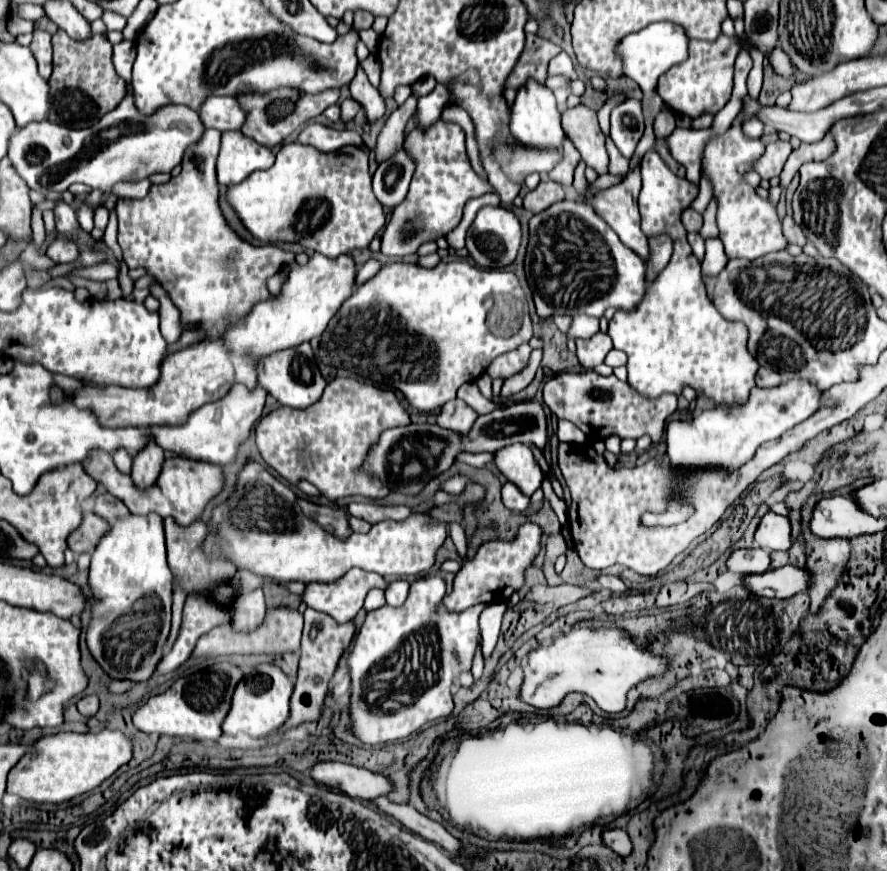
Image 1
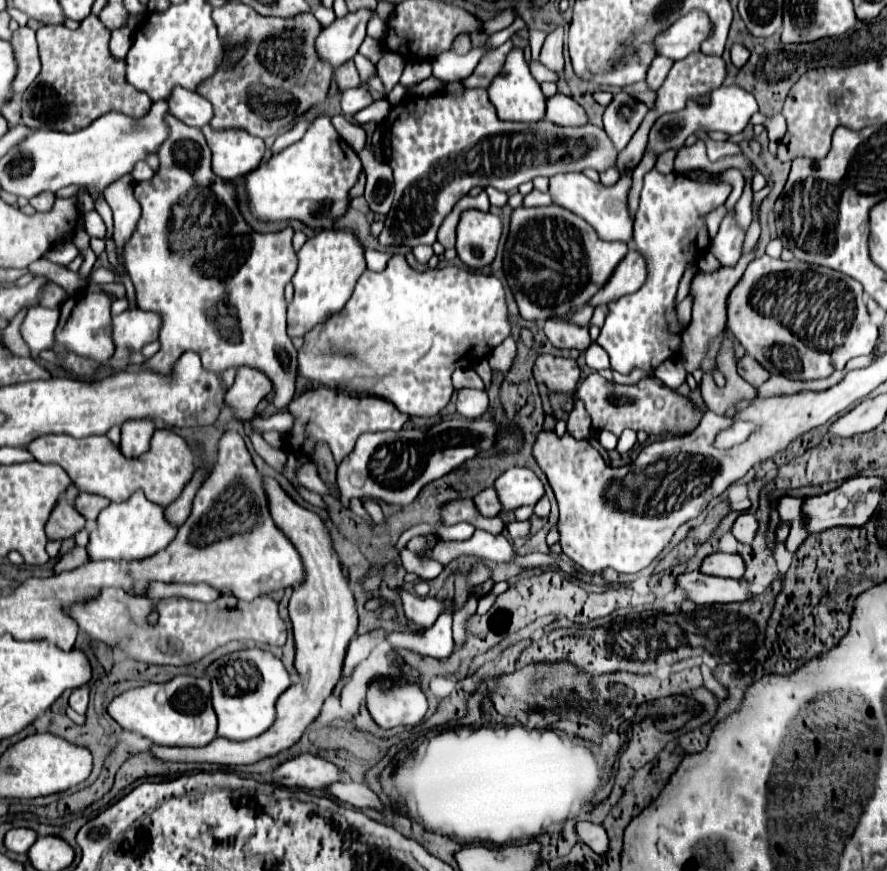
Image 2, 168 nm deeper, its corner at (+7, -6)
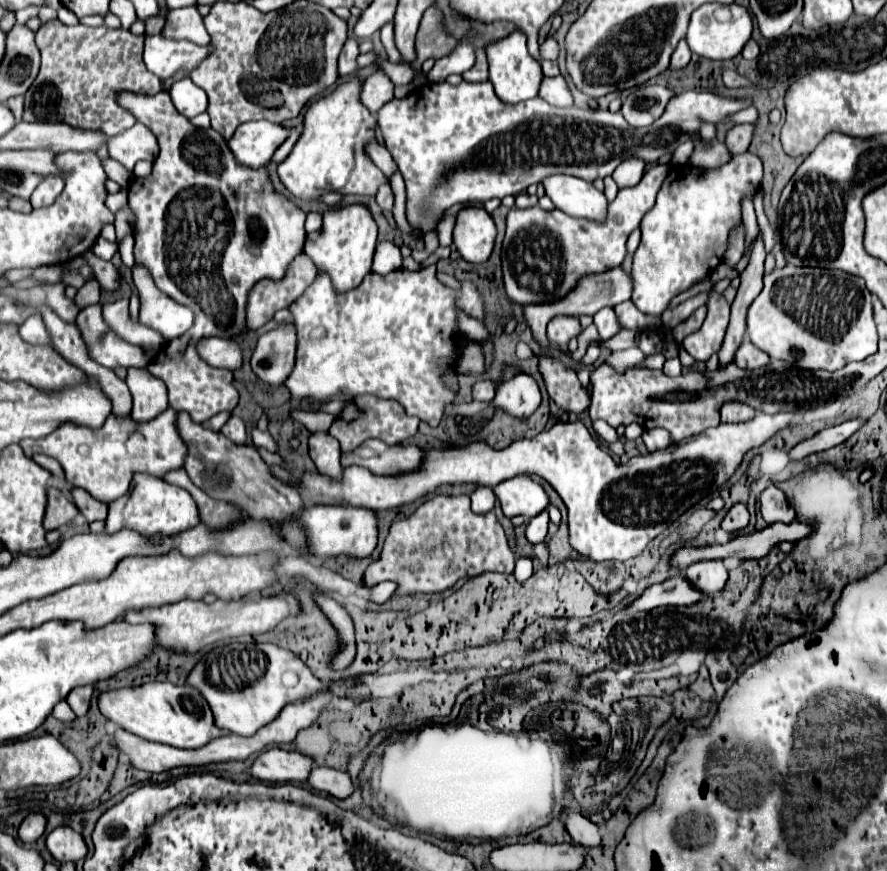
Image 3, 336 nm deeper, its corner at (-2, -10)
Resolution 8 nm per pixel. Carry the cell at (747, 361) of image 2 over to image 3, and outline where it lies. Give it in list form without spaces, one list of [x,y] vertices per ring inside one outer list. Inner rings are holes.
[[[746,339],[744,345],[740,345],[740,349],[736,351],[736,365],[738,365],[740,369],[752,371],[752,369],[758,369],[758,367],[768,365],[768,361],[770,361],[770,357],[768,357],[764,351],[756,349],[748,339]]]

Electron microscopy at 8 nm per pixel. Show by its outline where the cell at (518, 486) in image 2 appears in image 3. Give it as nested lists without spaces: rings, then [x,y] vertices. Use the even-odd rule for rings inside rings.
[[[518,475],[514,479],[496,485],[494,493],[506,517],[516,517],[516,515],[536,517],[550,503],[544,487],[532,481],[528,475]]]

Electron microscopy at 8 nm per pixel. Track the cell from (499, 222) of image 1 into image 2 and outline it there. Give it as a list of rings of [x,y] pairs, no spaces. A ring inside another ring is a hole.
[[[467,209],[461,213],[457,225],[457,255],[471,269],[487,267],[495,259],[499,237],[501,237],[499,217]]]

